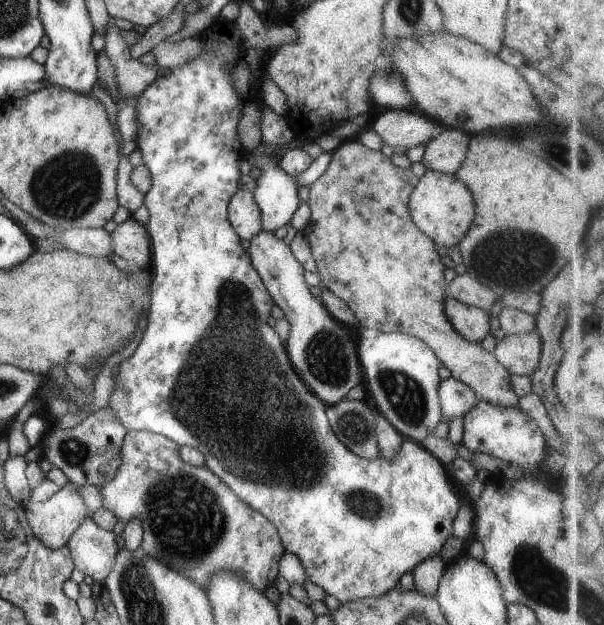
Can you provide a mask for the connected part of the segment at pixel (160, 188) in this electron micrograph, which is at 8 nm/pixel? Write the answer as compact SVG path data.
M218 18L201 32L200 42L203 51L199 56L176 68L170 73L158 76L136 98L136 118L138 118L138 134L136 144L142 163L150 171L153 183L144 195L144 206L148 208L149 220L146 230L151 240L152 288L150 288L150 310L147 314L147 326L142 340L135 352L116 368L115 392L106 408L111 408L115 417L127 430L150 431L174 440L176 444L198 448L205 455L205 465L218 475L227 487L238 495L238 498L249 504L254 510L261 512L278 531L284 548L297 556L306 571L307 578L319 586L326 595L334 596L341 603L349 603L364 597L384 596L386 592L399 586L399 580L406 572L412 572L417 564L434 555L440 555L442 545L453 534L452 525L461 500L452 491L451 483L446 477L446 468L431 452L420 443L404 438L399 451L390 460L375 457L372 460L356 456L345 444L342 444L332 430L326 414L326 405L300 380L296 374L286 347L278 337L274 328L267 324L275 302L266 290L258 272L253 269L247 250L241 245L241 238L228 220L228 204L239 189L240 160L243 156L243 144L238 136L238 122L242 118L242 108L247 98L240 98L234 86L230 70L245 59L244 40L235 22Z

